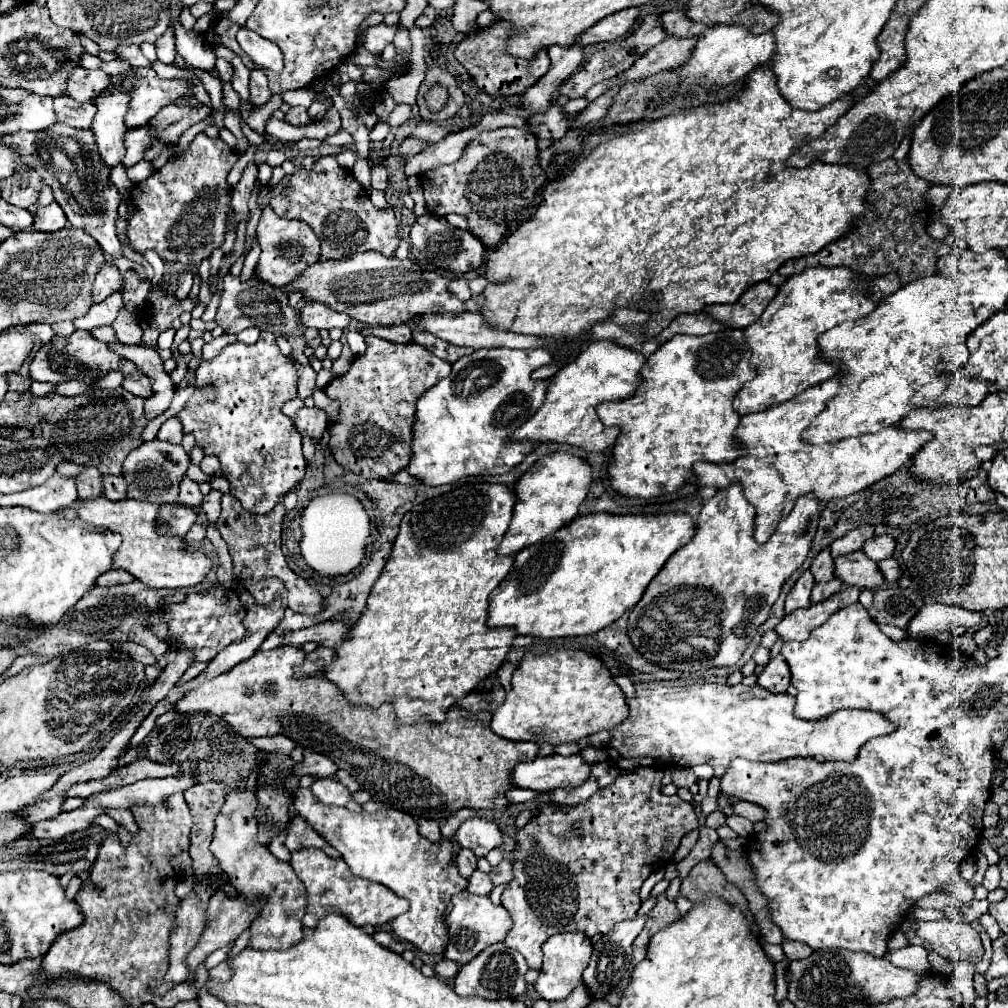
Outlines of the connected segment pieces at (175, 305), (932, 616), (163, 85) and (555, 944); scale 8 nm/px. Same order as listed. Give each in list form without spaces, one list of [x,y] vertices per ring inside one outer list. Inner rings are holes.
[[[155,288],[149,292],[147,296],[153,304],[155,304],[155,312],[151,312],[147,322],[141,322],[143,328],[143,342],[145,344],[155,344],[157,336],[171,328],[171,322],[175,318],[179,318],[183,312],[191,312],[197,304],[191,302],[189,298],[185,300],[177,300],[173,296],[169,296],[169,292],[165,292],[165,288]]]
[[[925,604],[921,612],[909,622],[907,634],[909,638],[931,638],[933,632],[951,632],[957,626],[975,628],[983,622],[981,612],[969,612],[959,606],[949,604]]]
[[[137,68],[133,76],[129,76],[129,86],[133,86],[129,112],[125,116],[127,128],[137,128],[141,124],[147,124],[163,106],[185,98],[189,94],[191,84],[189,80],[173,78],[163,80],[157,76],[153,68]]]
[[[553,934],[543,944],[543,966],[541,976],[535,982],[535,990],[543,1000],[555,1002],[571,994],[571,990],[581,982],[581,972],[587,968],[591,956],[591,942],[585,934]]]

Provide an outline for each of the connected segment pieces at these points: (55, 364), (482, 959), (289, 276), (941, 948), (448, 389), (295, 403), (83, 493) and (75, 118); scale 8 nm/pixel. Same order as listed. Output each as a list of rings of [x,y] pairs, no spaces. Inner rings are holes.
[[[75,330],[71,336],[63,338],[63,336],[53,336],[49,342],[45,342],[33,358],[33,364],[29,366],[29,370],[33,368],[31,378],[39,380],[39,382],[69,382],[69,380],[79,380],[79,382],[95,382],[97,378],[103,378],[107,372],[111,370],[119,370],[127,360],[117,356],[109,344],[99,342],[97,338],[93,338],[89,332],[85,330]]]
[[[503,942],[491,944],[489,948],[485,948],[479,956],[475,956],[471,962],[467,962],[461,972],[455,976],[455,992],[459,996],[481,996],[481,998],[517,998],[523,996],[527,992],[527,980],[525,980],[525,972],[529,970],[525,958],[521,954],[517,954],[515,950],[507,948]]]
[[[267,204],[263,208],[259,226],[257,226],[257,236],[259,236],[259,244],[261,244],[261,258],[259,264],[255,268],[257,276],[273,286],[287,286],[293,280],[297,280],[307,266],[315,264],[321,256],[321,248],[319,248],[319,240],[313,232],[313,228],[309,228],[309,224],[301,222],[301,220],[283,220],[279,218],[273,208]]]
[[[941,918],[937,922],[919,922],[915,934],[927,940],[939,956],[953,964],[967,960],[975,952],[983,950],[979,932],[971,928],[971,924],[953,922],[949,918]]]
[[[483,348],[469,356],[459,358],[453,364],[451,374],[429,388],[417,400],[417,424],[413,432],[413,460],[407,472],[421,478],[429,486],[441,486],[457,482],[463,476],[477,474],[505,474],[517,466],[531,450],[529,440],[511,440],[515,428],[529,420],[545,400],[549,380],[533,380],[531,372],[541,366],[551,366],[553,354],[545,348],[539,350],[509,350],[509,348]]]
[[[295,397],[291,400],[288,400],[282,406],[282,412],[293,420],[297,414],[297,411],[302,407],[304,407],[304,401],[301,400],[299,397]]]
[[[95,466],[85,468],[77,476],[77,492],[79,492],[79,500],[103,498],[105,496],[103,494],[103,474]]]
[[[57,96],[53,106],[57,108],[57,116],[61,116],[59,122],[73,128],[89,128],[97,112],[93,102],[77,102],[71,96]]]

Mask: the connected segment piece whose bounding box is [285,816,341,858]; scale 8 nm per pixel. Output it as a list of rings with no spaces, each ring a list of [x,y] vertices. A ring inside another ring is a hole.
[[[295,816],[287,828],[287,838],[285,838],[285,846],[289,852],[293,850],[301,850],[301,848],[319,848],[323,850],[327,856],[331,858],[339,858],[341,854],[331,846],[327,844],[317,832],[313,832],[313,828],[307,828],[307,822],[301,818],[301,816]]]

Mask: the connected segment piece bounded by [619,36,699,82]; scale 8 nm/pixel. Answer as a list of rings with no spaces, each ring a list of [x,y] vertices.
[[[669,36],[667,40],[663,40],[661,44],[651,48],[645,56],[641,56],[641,60],[637,60],[637,64],[633,64],[629,70],[625,70],[625,74],[619,74],[619,78],[625,82],[633,82],[633,80],[651,76],[653,72],[659,72],[661,68],[677,68],[689,60],[697,40],[699,40],[699,36],[689,36],[689,38]]]

